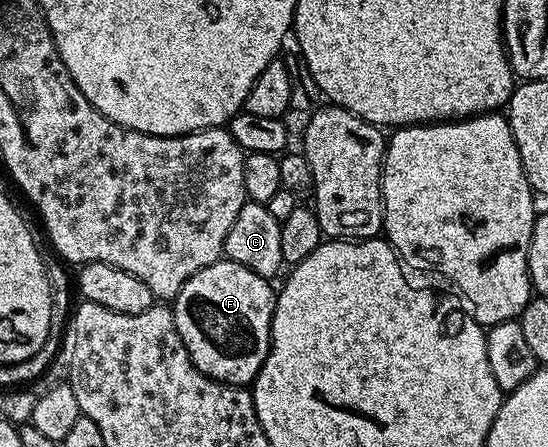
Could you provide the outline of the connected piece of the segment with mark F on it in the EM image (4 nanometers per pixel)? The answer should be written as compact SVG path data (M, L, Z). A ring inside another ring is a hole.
M224 258L197 270L197 274L181 286L173 301L177 334L181 334L181 342L185 342L189 358L201 374L232 386L247 386L254 381L271 348L271 319L275 316L277 295L271 284L268 277L253 274L253 270Z

